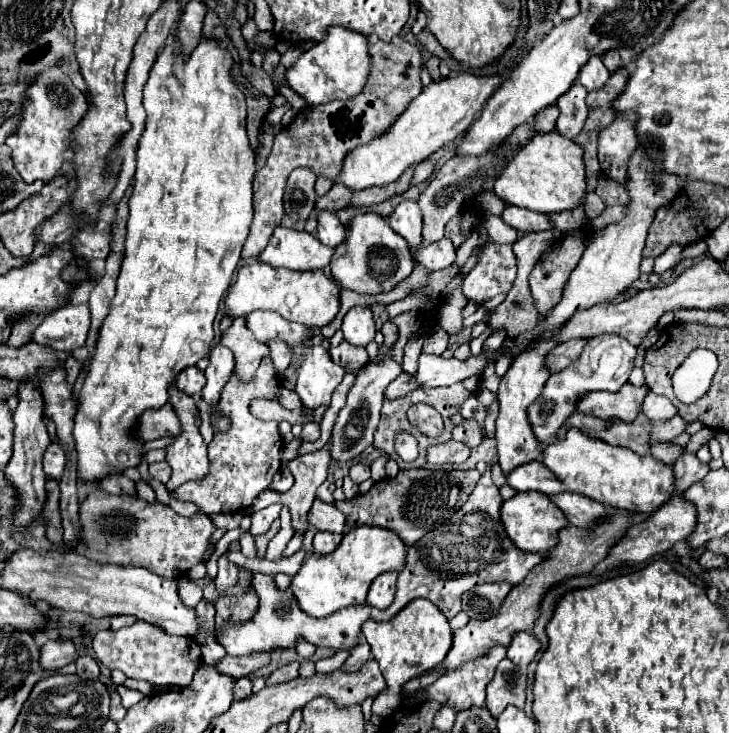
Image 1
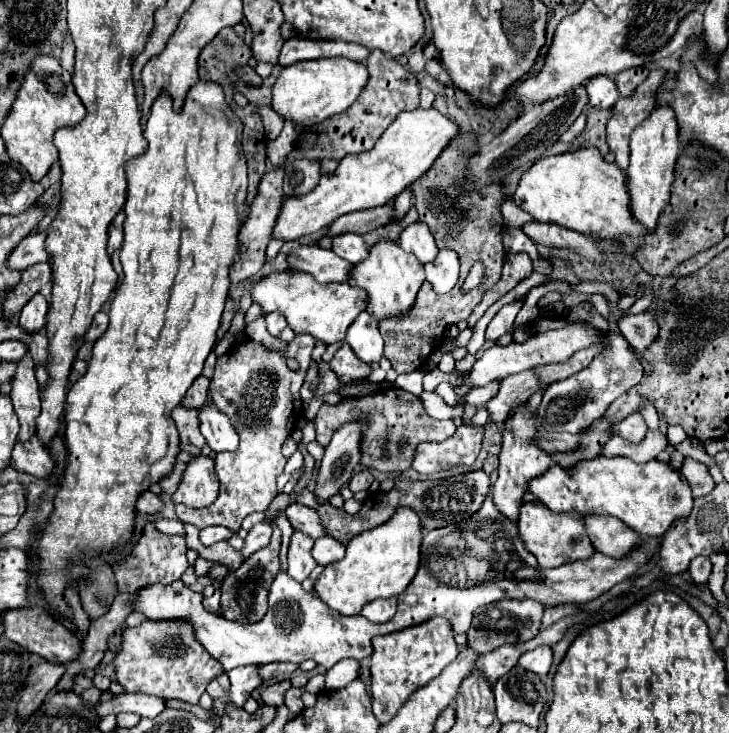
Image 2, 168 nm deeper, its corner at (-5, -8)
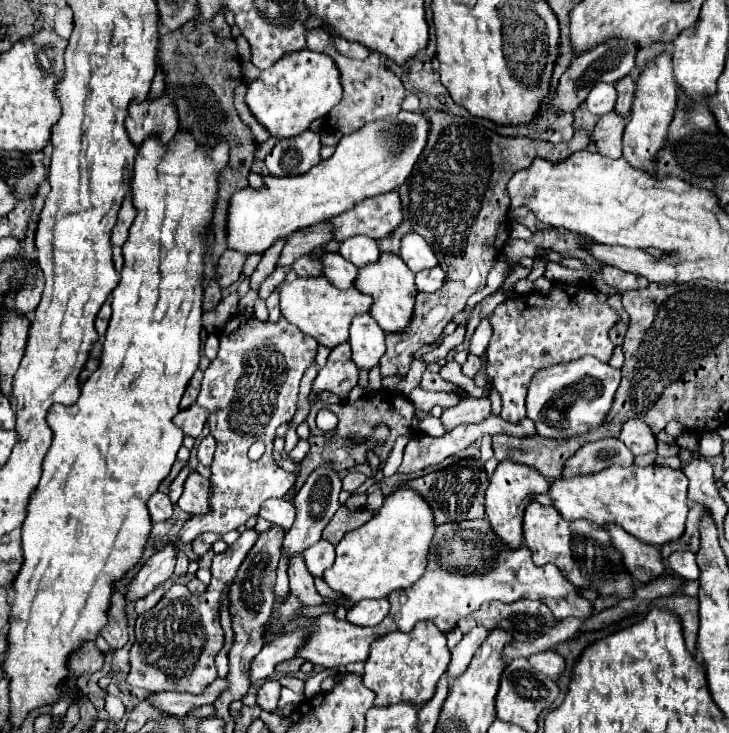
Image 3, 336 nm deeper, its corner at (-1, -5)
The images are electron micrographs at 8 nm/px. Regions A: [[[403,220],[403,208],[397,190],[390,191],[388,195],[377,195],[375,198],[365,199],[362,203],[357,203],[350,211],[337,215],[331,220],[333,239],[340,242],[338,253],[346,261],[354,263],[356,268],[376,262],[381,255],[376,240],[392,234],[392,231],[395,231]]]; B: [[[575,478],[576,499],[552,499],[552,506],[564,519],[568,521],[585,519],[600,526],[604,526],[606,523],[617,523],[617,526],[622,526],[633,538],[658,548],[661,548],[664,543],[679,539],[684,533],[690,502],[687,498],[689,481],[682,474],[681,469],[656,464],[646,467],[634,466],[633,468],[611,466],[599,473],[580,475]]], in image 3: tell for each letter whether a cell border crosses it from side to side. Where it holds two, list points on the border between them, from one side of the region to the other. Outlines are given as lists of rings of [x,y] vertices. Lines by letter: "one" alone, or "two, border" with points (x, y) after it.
A: two, border (375, 240), (370, 236), (354, 235), (344, 238), (340, 242)
B: one

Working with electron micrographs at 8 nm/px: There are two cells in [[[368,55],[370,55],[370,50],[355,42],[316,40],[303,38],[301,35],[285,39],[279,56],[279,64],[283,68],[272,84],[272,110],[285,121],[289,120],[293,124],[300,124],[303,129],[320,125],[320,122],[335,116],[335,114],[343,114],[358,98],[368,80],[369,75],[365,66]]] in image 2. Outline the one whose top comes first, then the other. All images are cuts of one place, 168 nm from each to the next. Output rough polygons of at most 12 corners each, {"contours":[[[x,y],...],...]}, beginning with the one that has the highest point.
{"contours":[[[285,39],[284,67],[298,61],[343,57],[365,63],[370,50],[355,42]],[[323,57],[284,66],[271,108],[303,129],[343,114],[365,63]]]}

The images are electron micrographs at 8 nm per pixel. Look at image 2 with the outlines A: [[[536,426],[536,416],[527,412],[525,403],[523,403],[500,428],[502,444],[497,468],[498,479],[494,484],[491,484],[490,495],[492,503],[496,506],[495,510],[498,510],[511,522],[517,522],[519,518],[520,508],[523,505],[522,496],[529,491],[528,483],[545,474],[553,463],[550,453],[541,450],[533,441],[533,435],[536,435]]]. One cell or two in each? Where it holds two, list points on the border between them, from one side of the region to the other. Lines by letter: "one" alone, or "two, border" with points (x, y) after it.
A: one

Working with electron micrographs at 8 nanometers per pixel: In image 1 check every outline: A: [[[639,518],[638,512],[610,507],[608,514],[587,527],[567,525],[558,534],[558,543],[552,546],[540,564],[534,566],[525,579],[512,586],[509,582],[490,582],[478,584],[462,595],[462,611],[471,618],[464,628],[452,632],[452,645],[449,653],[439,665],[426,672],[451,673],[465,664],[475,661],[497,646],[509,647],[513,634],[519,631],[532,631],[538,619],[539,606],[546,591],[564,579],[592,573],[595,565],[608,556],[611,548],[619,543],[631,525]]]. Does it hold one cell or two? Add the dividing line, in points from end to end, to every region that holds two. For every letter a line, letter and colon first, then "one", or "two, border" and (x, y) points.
A: two, border (514, 586), (504, 597), (499, 609), (490, 617), (471, 619)

